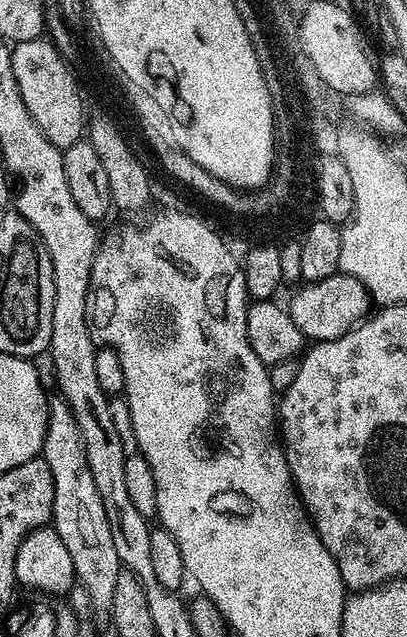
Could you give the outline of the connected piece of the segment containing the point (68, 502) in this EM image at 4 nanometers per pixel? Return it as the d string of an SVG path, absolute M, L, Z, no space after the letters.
M60 398L49 401L47 434L41 447L41 456L47 462L47 466L51 466L51 482L55 486L51 526L59 534L59 538L63 538L63 546L67 546L67 554L71 554L71 566L76 583L85 588L94 613L108 614L111 610L111 598L115 595L115 581L123 570L121 559L119 554L115 554L115 542L111 538L111 526L107 522L107 513L103 511L103 501L99 499L95 478L91 478L91 466L87 466L87 454L83 450L83 438L79 434L75 414L71 414L67 402Z

